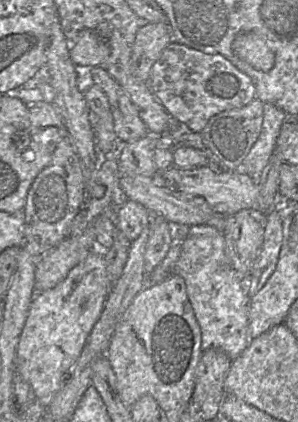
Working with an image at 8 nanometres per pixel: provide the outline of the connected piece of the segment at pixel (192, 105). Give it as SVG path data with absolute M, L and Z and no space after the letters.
M172 40L153 64L148 83L169 114L196 133L201 132L212 116L241 108L256 97L252 79L226 57L203 53Z

